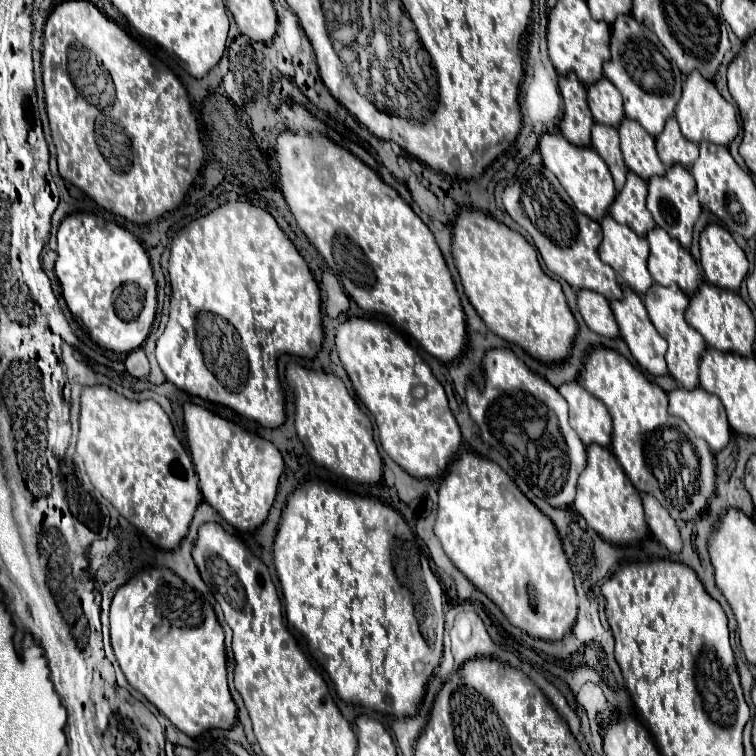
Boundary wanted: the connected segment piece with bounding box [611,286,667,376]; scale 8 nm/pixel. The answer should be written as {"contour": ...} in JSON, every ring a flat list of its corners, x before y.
{"contour":[[621,286,621,288,623,288,623,298,611,300,611,310,613,310,613,316,619,324,623,340,627,342,633,358,637,360,637,364,641,368,645,368,653,376,667,374,667,364,665,364,665,358,663,358,663,354,667,350,667,342,659,336,659,332,655,332,655,326,651,324,651,320,647,316,647,310,645,310,641,296,637,292,631,292,631,288,627,288,627,286]]}

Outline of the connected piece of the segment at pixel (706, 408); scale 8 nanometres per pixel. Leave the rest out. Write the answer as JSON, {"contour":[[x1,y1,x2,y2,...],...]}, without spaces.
{"contour":[[675,388,669,392,669,414,683,418,695,436,703,438,713,452,719,452,729,444,731,428,725,408,715,394,709,394,703,388]]}

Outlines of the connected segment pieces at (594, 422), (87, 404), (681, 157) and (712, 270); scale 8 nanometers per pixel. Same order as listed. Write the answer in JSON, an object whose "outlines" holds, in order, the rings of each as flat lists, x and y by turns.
{"outlines":[[[577,380,559,386,559,392,569,404,569,424,579,434,585,446,611,442,611,416,601,400,591,396]],[[85,386,81,392,81,418,79,418,79,440,77,452,85,462,91,484,107,498,123,518,139,528,151,542,163,550,179,546,189,530,197,504,203,500,197,484,193,462,181,442,175,438,169,416,155,400,135,402,107,386]],[[675,116,667,120,665,130,655,138,655,144,659,158,667,168,673,164,681,164,689,168,699,156,699,146,691,140,685,140,685,136,679,132,679,124]],[[707,224,699,238,701,268,713,286,739,290,747,276,749,262,733,236,719,224]]]}

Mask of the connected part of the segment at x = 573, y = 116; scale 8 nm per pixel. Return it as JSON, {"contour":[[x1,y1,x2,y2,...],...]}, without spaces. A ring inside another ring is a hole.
{"contour":[[575,74,559,76,559,90,565,100,565,114,559,124,561,134,577,146,591,144,591,126,595,124,587,106,587,90]]}

